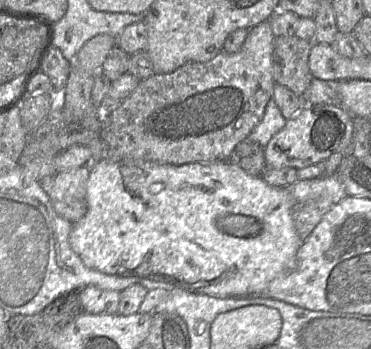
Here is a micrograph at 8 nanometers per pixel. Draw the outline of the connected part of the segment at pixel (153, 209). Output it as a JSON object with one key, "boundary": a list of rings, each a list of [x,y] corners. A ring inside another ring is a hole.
{"boundary":[[[103,158],[90,168],[86,199],[87,211],[82,218],[73,222],[69,237],[71,248],[86,266],[111,275],[164,281],[190,292],[217,298],[255,297],[251,295],[264,290],[276,277],[294,266],[296,254],[304,242],[295,228],[292,217],[294,199],[288,188],[272,187],[262,177],[249,175],[228,161],[170,165],[155,162],[122,163]]]}

